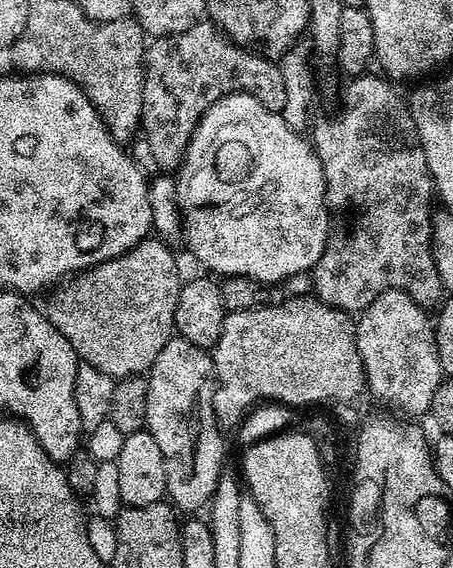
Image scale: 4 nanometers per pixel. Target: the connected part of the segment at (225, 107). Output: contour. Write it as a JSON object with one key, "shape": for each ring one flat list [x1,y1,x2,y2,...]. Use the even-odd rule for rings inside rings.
{"shape":[[229,93,227,97,219,101,198,120,190,141,186,144,186,151,182,154,180,168,176,173,178,197,181,208,181,216,184,218,184,235,186,233,186,245,194,252,194,257,203,265,203,270,213,271,215,274,229,275,232,277,251,277,254,281,269,283,269,281,285,282,286,278,294,277,298,273,309,274,314,264,320,259,324,247,330,238,332,218,326,203,326,180,322,164,314,151,313,144,302,138,303,134,297,129,288,127,284,123,281,113,273,113,260,99,256,99,250,93]]}

